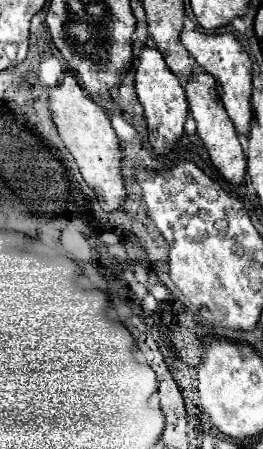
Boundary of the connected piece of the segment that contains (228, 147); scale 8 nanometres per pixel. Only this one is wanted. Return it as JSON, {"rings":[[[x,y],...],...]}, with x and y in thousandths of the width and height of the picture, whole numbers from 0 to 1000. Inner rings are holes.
{"rings":[[[745,156],[722,174],[715,174],[715,192],[707,192],[707,218],[722,232],[722,249],[745,267],[745,285],[753,285],[753,303],[776,316],[776,330],[798,343],[806,365],[821,370],[821,379],[890,414],[928,410],[928,392],[935,392],[935,347],[920,334],[920,321],[905,312],[905,298],[890,290],[882,267],[859,254],[859,241],[829,214],[829,196],[821,183],[798,165],[776,165],[760,156]]]}

